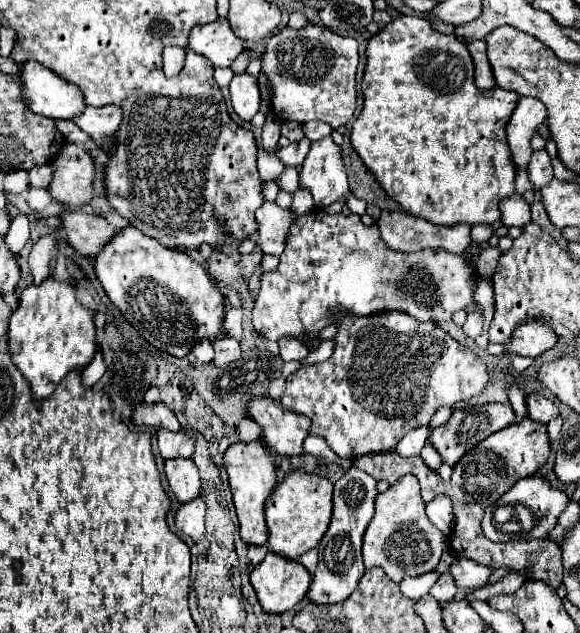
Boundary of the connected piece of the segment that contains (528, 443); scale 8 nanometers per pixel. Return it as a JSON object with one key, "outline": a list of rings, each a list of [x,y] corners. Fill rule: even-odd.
{"outline":[[[523,419],[519,423],[513,423],[511,427],[505,427],[481,443],[467,451],[459,463],[453,467],[451,481],[443,481],[437,471],[429,469],[421,457],[401,457],[401,455],[361,455],[359,459],[353,459],[353,465],[371,477],[387,479],[389,483],[395,483],[403,475],[415,475],[421,483],[421,497],[425,503],[433,501],[437,495],[447,495],[453,501],[453,515],[455,515],[455,527],[451,531],[451,553],[455,557],[467,557],[483,565],[497,567],[511,567],[513,571],[531,569],[533,579],[541,579],[549,583],[551,587],[559,587],[563,581],[563,563],[561,563],[561,549],[551,539],[519,539],[514,541],[495,543],[483,535],[481,531],[481,515],[485,513],[487,505],[497,503],[497,499],[513,487],[521,477],[533,475],[549,457],[549,435],[547,425],[533,423],[533,419]]]}

